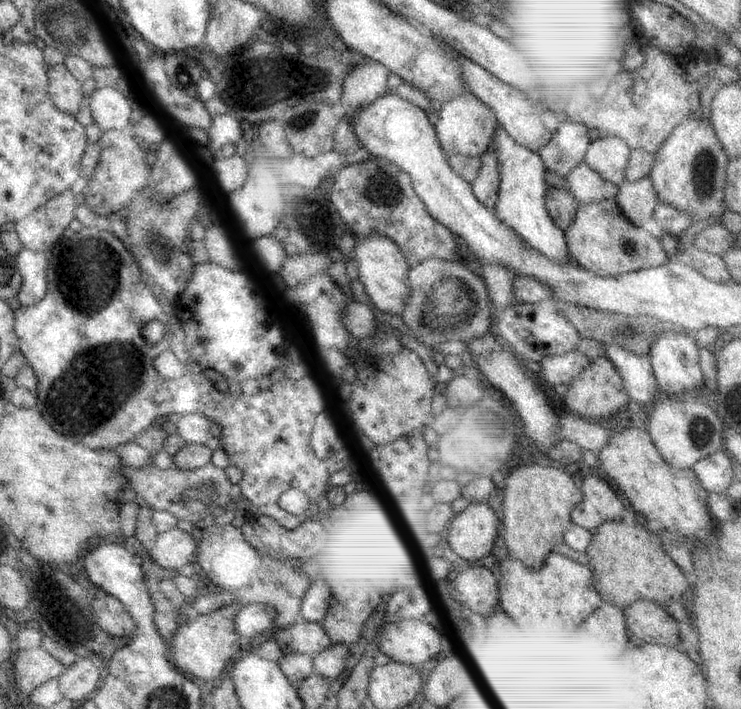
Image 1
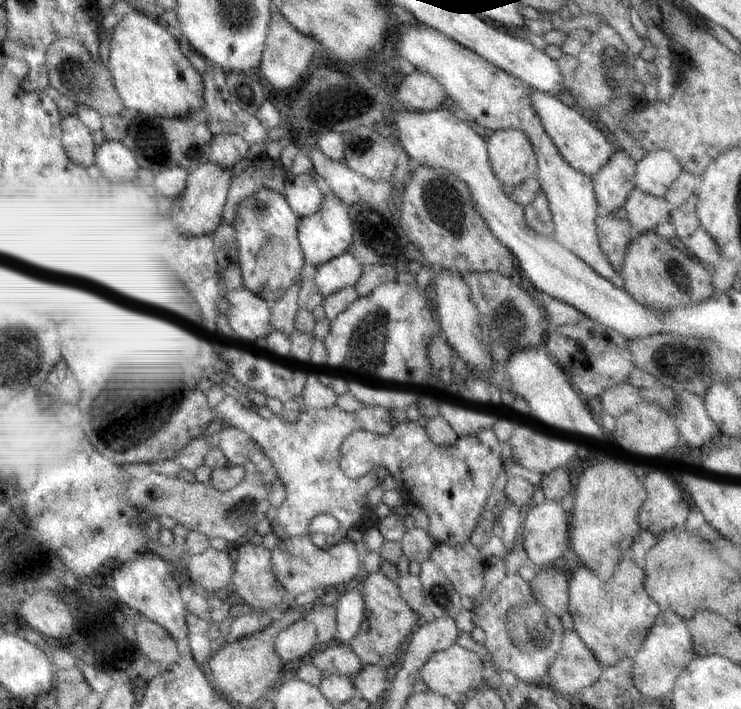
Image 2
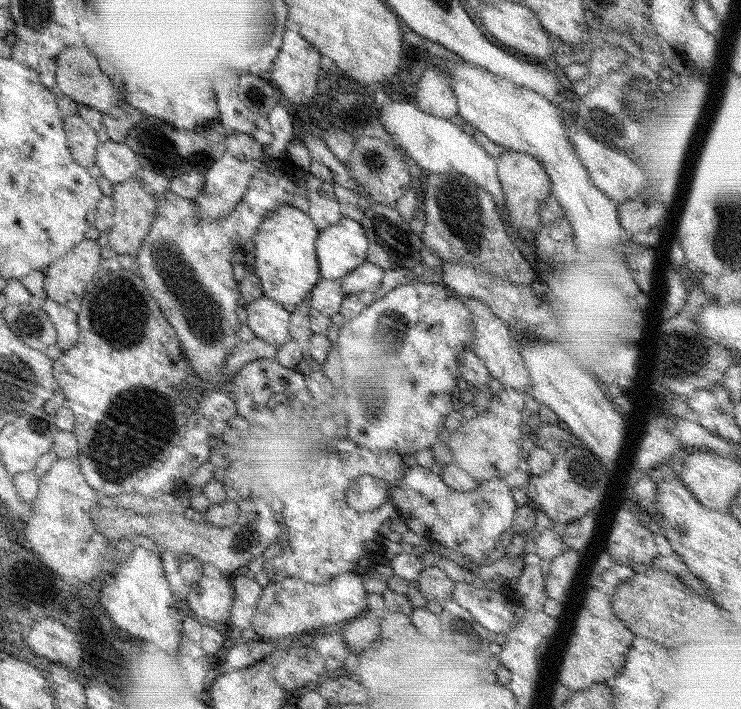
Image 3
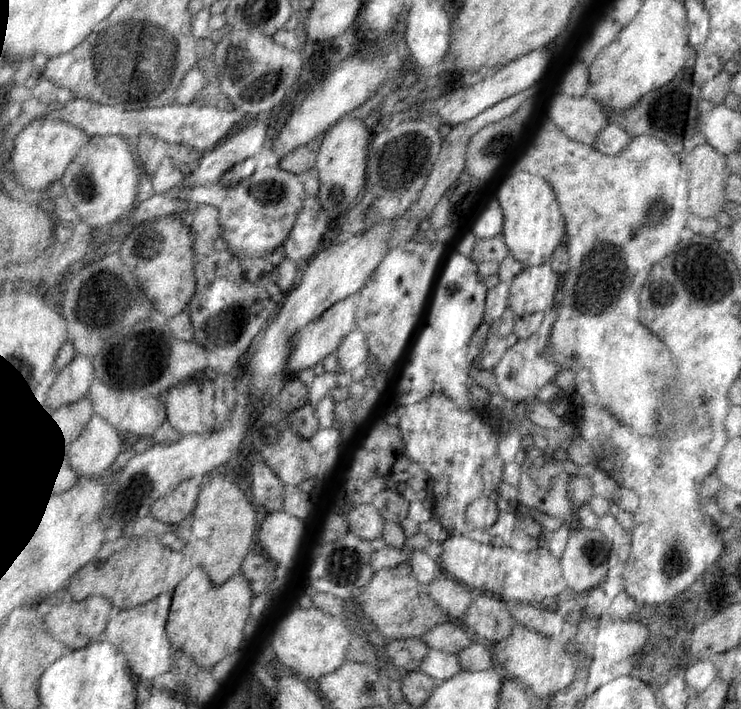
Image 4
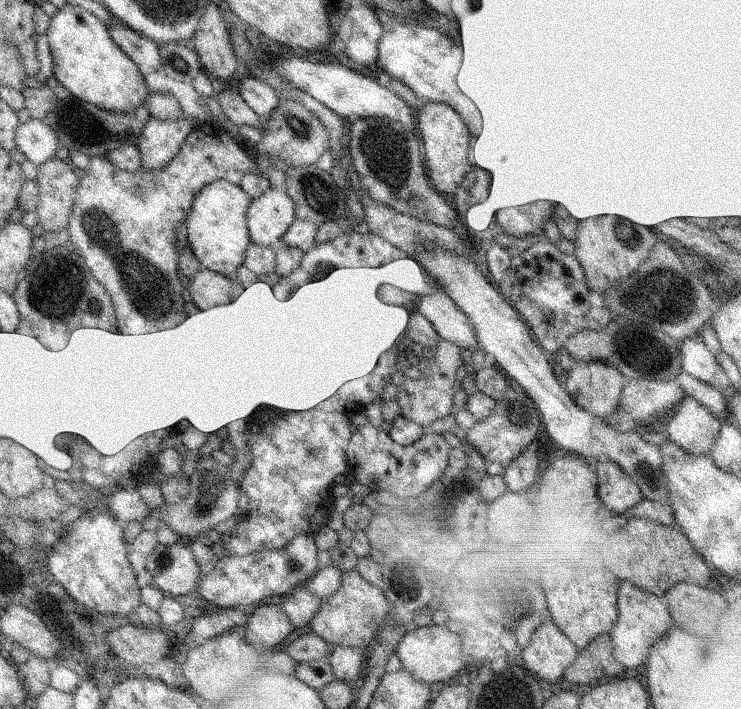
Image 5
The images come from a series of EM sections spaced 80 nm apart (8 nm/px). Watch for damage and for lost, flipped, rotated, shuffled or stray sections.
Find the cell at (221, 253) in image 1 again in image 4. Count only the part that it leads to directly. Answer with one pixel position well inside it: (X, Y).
(532, 290)

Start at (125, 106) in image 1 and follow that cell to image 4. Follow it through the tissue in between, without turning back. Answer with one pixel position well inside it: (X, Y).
(725, 129)

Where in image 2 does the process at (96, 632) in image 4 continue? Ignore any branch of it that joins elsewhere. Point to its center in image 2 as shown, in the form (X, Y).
(710, 635)

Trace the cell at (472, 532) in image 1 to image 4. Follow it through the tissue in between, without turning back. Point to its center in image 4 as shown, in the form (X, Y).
(286, 538)

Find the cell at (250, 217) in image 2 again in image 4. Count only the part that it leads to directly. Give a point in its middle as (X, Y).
(533, 226)

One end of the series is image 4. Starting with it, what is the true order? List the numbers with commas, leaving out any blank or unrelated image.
4, 5, 3, 2, 1

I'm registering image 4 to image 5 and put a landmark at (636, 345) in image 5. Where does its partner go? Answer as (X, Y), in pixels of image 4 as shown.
(150, 354)

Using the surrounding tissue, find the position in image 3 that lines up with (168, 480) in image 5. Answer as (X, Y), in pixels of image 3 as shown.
(216, 508)

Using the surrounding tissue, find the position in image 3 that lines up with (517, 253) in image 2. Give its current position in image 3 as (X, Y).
(534, 268)

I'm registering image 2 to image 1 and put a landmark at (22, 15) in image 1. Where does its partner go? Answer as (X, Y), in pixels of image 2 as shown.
(35, 66)

